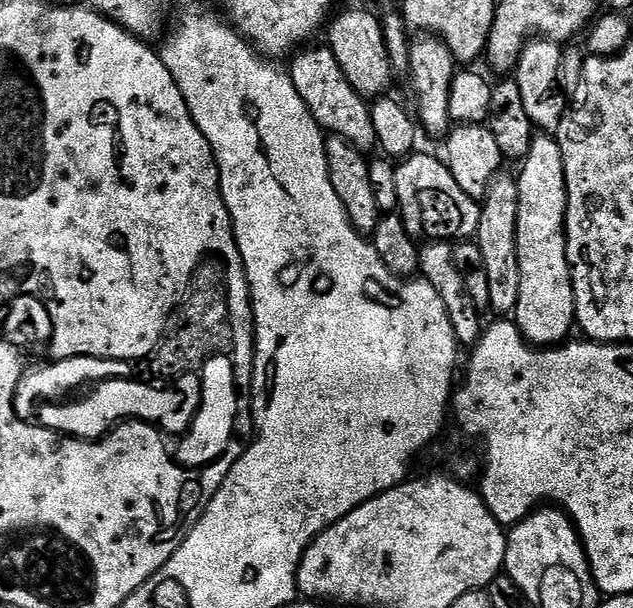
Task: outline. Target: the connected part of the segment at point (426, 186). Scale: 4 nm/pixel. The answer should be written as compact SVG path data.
M413 153L397 166L398 215L404 220L409 234L416 241L425 235L428 241L468 241L475 236L480 224L481 204L462 193L458 181L450 173L443 158Z

